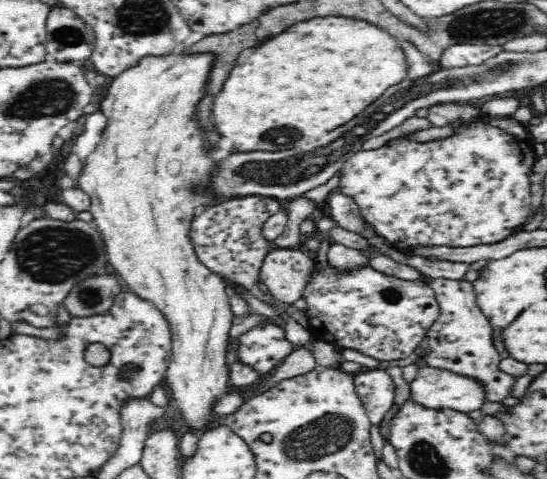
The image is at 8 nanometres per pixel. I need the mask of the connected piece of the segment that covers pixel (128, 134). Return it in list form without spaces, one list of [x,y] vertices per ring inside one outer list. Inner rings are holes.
[[[171,54],[163,57],[147,57],[143,58],[143,61],[139,62],[135,68],[127,69],[119,76],[113,77],[111,84],[108,83],[107,94],[100,104],[101,111],[107,115],[101,144],[97,144],[97,148],[83,162],[81,176],[79,176],[80,190],[87,193],[91,199],[89,210],[92,213],[92,221],[100,232],[100,236],[103,237],[108,261],[132,292],[155,305],[155,308],[165,315],[169,323],[172,331],[172,360],[166,370],[166,383],[173,395],[172,402],[175,403],[175,408],[179,408],[185,426],[189,428],[191,433],[198,435],[203,430],[207,432],[209,426],[217,424],[219,416],[216,413],[216,405],[229,395],[231,375],[229,375],[229,366],[227,366],[227,346],[231,340],[234,316],[230,309],[229,294],[227,293],[228,281],[204,268],[192,252],[190,242],[188,242],[188,226],[191,224],[191,219],[201,209],[213,206],[214,202],[217,201],[204,194],[209,186],[208,172],[214,167],[217,160],[203,158],[203,150],[199,150],[199,134],[195,134],[195,126],[191,126],[191,106],[195,106],[195,98],[199,98],[199,90],[203,90],[203,84],[207,80],[207,68],[209,68],[211,60],[213,60],[213,56],[207,54],[189,56]]]

